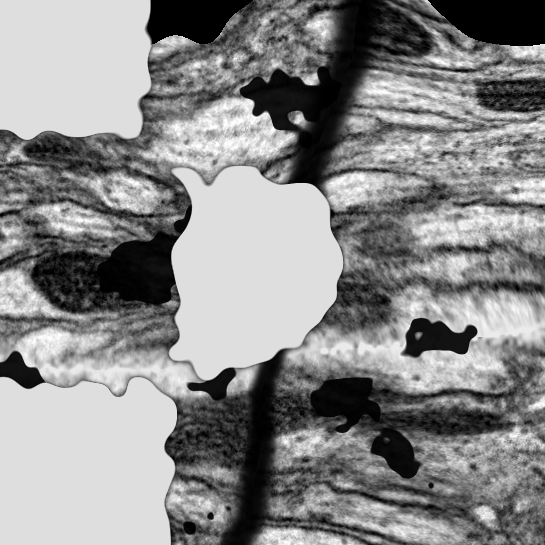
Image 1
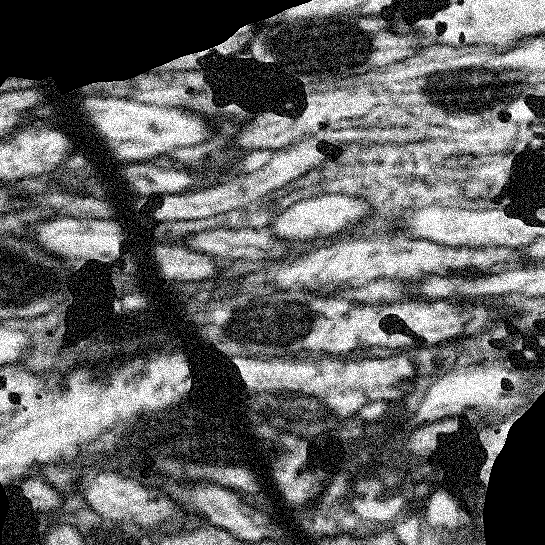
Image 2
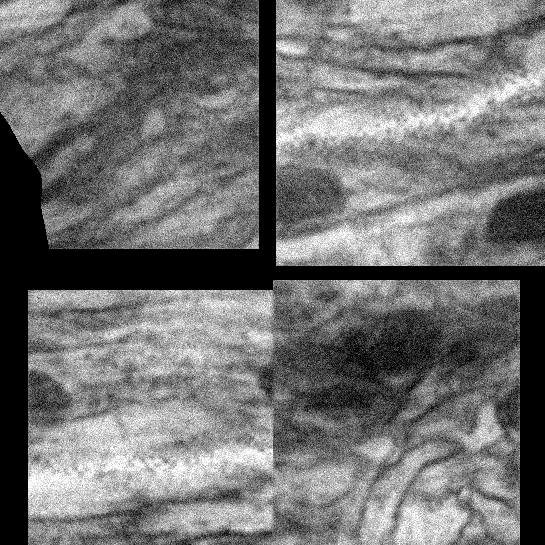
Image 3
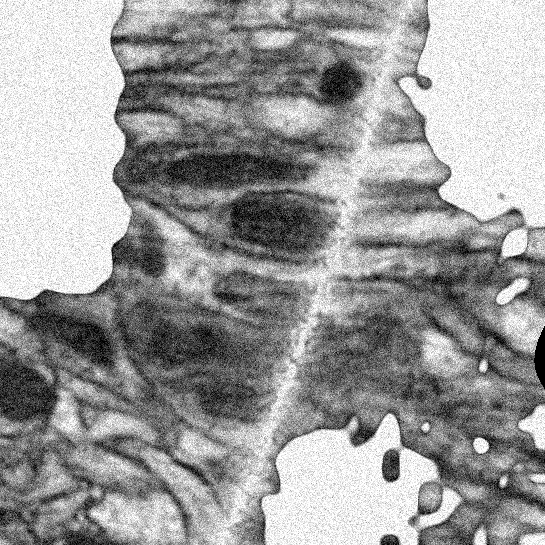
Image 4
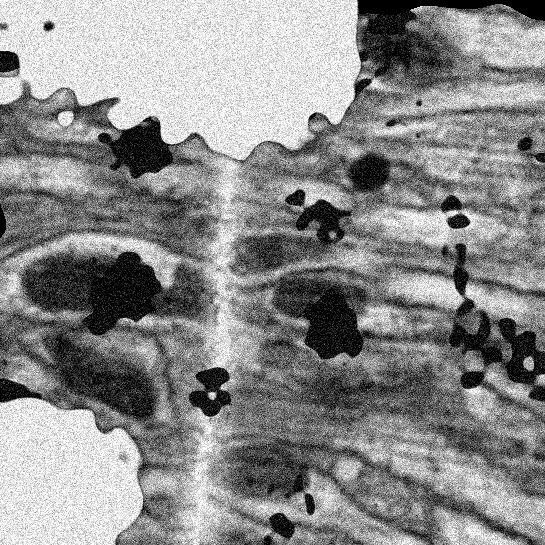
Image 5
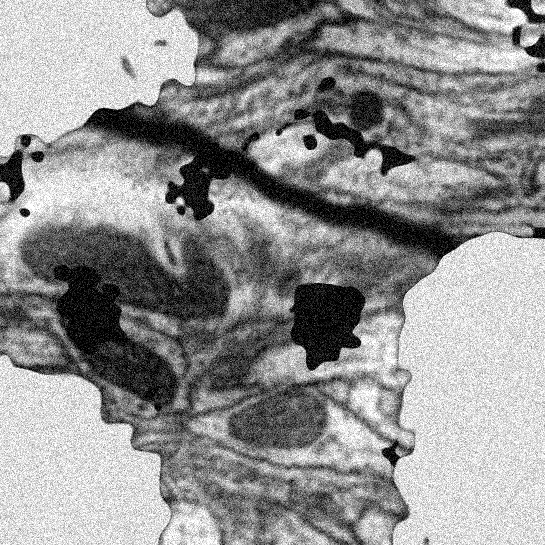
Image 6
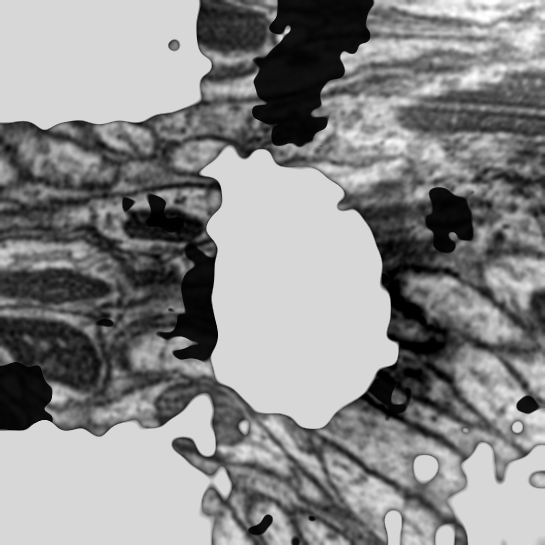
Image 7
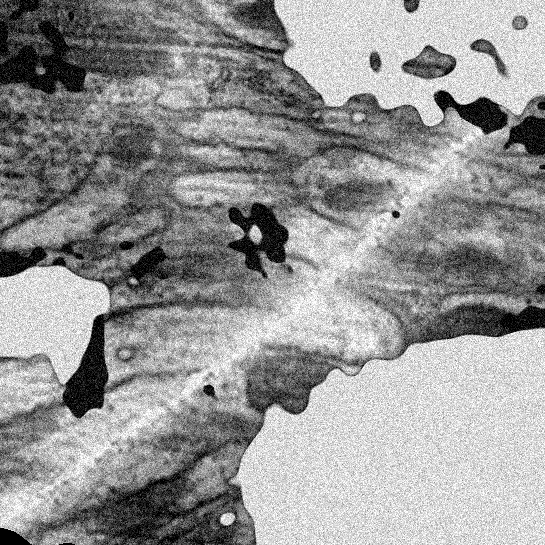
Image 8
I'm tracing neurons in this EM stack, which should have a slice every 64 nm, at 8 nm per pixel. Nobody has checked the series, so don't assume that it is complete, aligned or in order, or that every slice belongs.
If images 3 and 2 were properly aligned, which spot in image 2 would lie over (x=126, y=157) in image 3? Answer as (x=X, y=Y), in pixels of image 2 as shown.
(x=471, y=527)

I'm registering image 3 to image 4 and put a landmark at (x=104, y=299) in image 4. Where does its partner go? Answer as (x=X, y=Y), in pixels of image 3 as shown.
(x=453, y=312)

